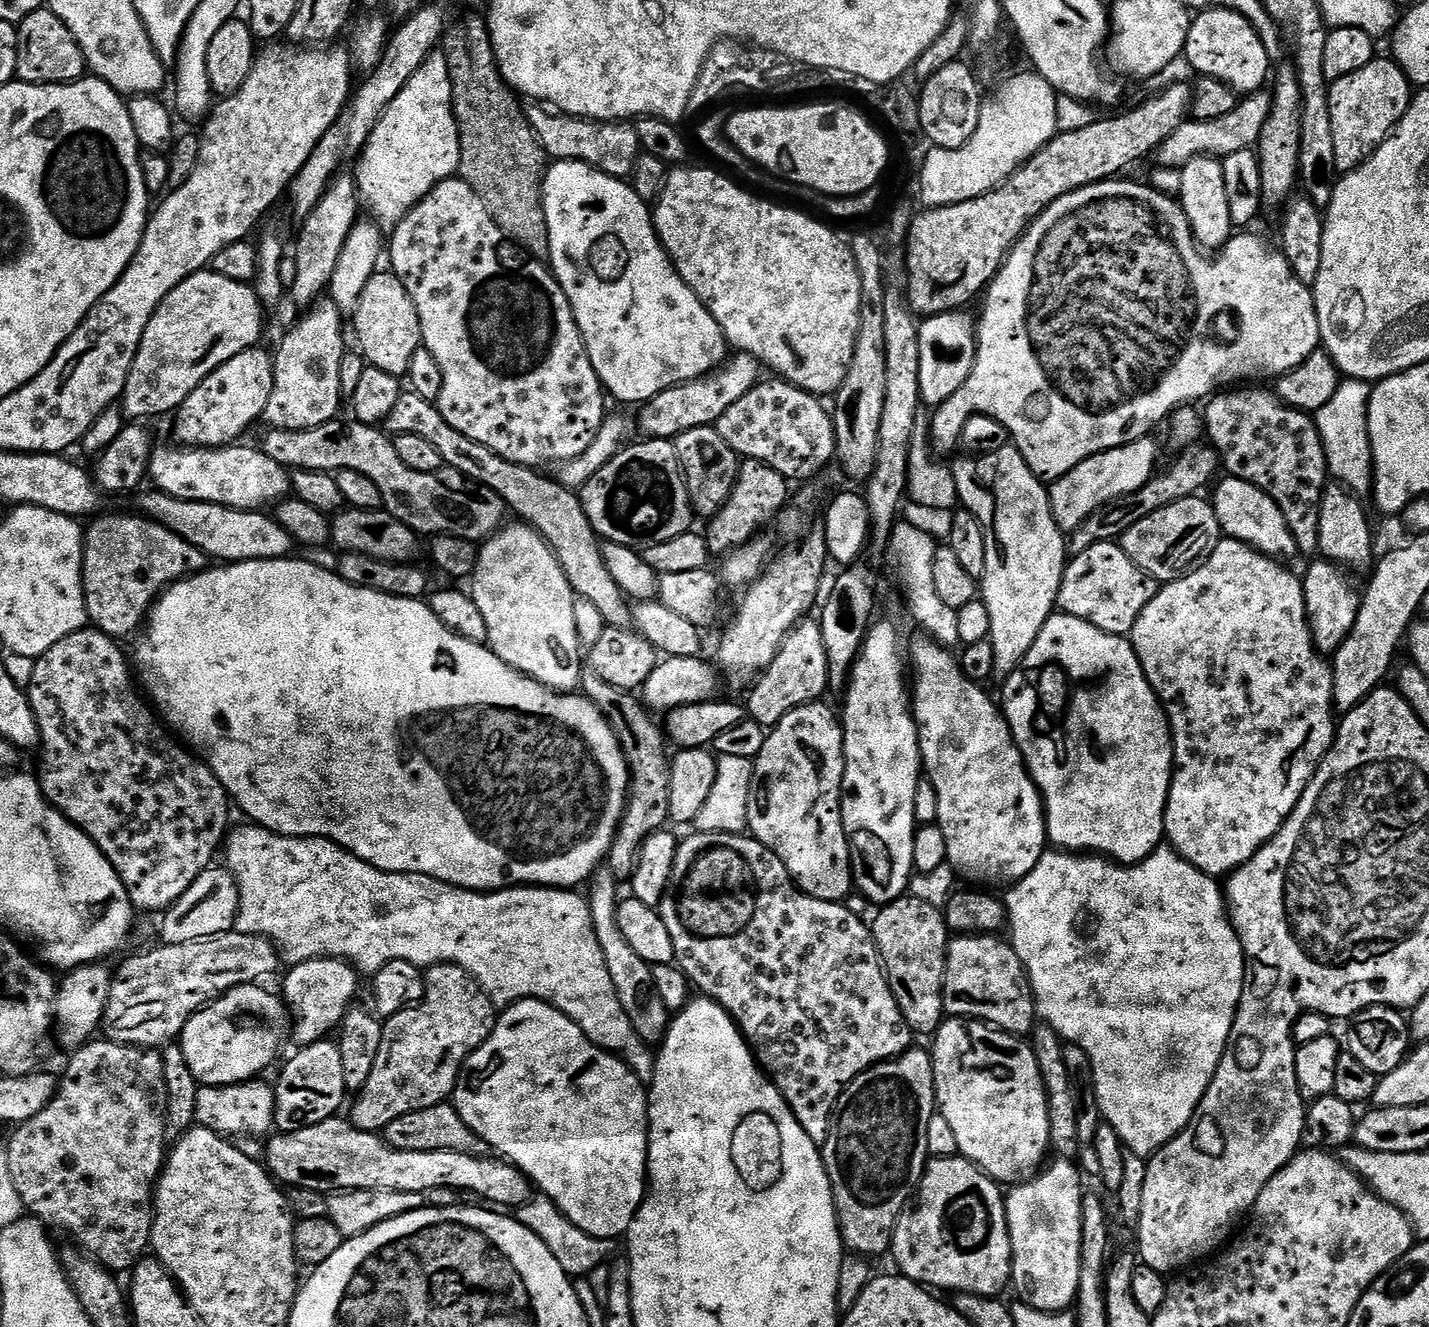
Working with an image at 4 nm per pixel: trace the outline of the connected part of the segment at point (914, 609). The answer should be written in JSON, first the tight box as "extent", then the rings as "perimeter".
{"extent":[888,520,960,650],"perimeter":[[[905,520],[897,521],[891,530],[888,552],[891,553],[896,564],[896,570],[900,578],[900,584],[906,598],[906,606],[915,622],[925,631],[929,639],[937,644],[952,650],[960,641],[960,629],[958,627],[958,610],[952,608],[939,598],[935,593],[934,585],[934,554],[938,547],[936,539],[923,530],[912,526]]]}

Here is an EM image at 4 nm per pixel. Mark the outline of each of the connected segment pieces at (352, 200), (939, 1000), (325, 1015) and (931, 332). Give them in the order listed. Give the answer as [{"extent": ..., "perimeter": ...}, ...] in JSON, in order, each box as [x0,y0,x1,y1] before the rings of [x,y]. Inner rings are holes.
[{"extent":[290,175,362,310],"perimeter":[[[337,175],[326,194],[322,194],[318,206],[314,206],[314,210],[309,216],[303,217],[301,223],[304,225],[300,228],[294,251],[297,273],[290,290],[290,300],[292,296],[293,302],[304,308],[300,310],[311,309],[327,293],[330,278],[334,278],[334,266],[338,266],[338,258],[342,254],[342,246],[346,246],[346,238],[350,236],[350,230],[358,223],[362,212],[360,195],[356,192],[356,177],[344,175]]]},{"extent":[871,894,950,1037],"perimeter":[[[905,894],[890,904],[879,909],[876,921],[871,921],[872,937],[880,951],[880,960],[884,964],[884,973],[888,976],[888,985],[902,1010],[902,1018],[910,1026],[910,1030],[917,1036],[931,1037],[939,1030],[945,1019],[944,1011],[944,975],[948,961],[948,945],[950,933],[948,922],[944,919],[941,909],[935,908],[927,902],[922,902],[911,894]]]},{"extent":[282,956,361,1049],"perimeter":[[[329,956],[293,964],[287,971],[283,973],[285,976],[282,999],[290,1009],[290,1040],[296,1043],[297,1049],[302,1049],[325,1039],[339,1029],[344,1015],[353,1007],[355,1000],[352,999],[360,988],[361,977],[351,964]]]},{"extent":[918,310,977,406],"perimeter":[[[964,310],[943,312],[919,321],[918,330],[918,386],[920,399],[925,405],[935,406],[946,402],[950,394],[958,394],[970,378],[976,357],[977,321]]]}]

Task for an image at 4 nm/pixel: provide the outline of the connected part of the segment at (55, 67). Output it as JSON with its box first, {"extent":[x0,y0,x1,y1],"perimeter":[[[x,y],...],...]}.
{"extent":[16,6,86,84],"perimeter":[[[45,6],[34,10],[26,19],[21,20],[18,34],[18,70],[16,80],[25,84],[72,84],[85,79],[86,65],[84,55],[70,30]]]}

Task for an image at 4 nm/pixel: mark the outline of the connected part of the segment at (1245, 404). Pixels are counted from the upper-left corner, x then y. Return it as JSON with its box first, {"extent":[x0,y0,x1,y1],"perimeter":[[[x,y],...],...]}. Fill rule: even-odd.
{"extent":[1202,386,1330,558],"perimeter":[[[1240,386],[1235,390],[1224,390],[1213,395],[1203,405],[1205,408],[1202,408],[1202,428],[1206,433],[1207,443],[1220,455],[1223,471],[1229,477],[1250,482],[1258,486],[1258,490],[1265,492],[1276,503],[1278,510],[1282,510],[1282,518],[1286,518],[1286,526],[1290,526],[1290,534],[1294,534],[1297,553],[1301,557],[1304,555],[1312,558],[1320,551],[1318,514],[1322,494],[1330,480],[1324,443],[1320,431],[1316,428],[1315,419],[1309,413],[1299,412],[1289,404],[1283,404],[1275,391],[1268,389],[1267,392],[1264,388],[1267,387]]]}

